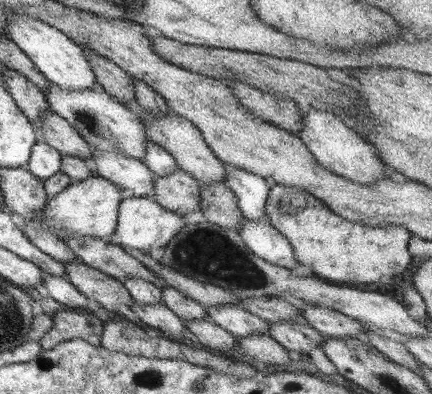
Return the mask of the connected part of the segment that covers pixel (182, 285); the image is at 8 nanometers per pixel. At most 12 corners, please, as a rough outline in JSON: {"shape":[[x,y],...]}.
{"shape":[[123,248],[154,275],[205,308],[240,305],[232,291],[180,274],[170,266]]}

